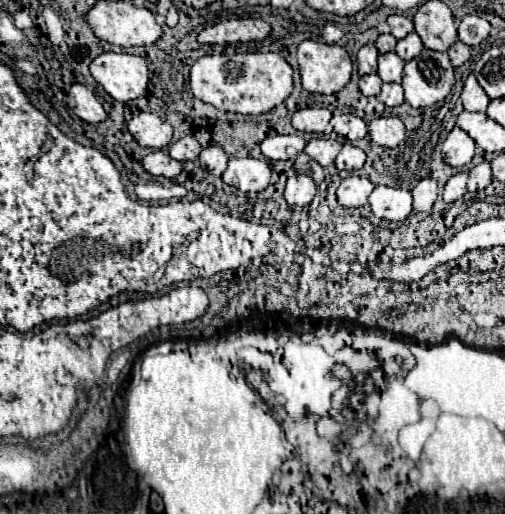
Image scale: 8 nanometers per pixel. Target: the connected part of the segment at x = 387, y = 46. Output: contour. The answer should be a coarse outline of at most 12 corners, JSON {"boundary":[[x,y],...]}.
{"boundary":[[380,34],[376,48],[380,54],[392,52],[396,38],[392,34]]}

